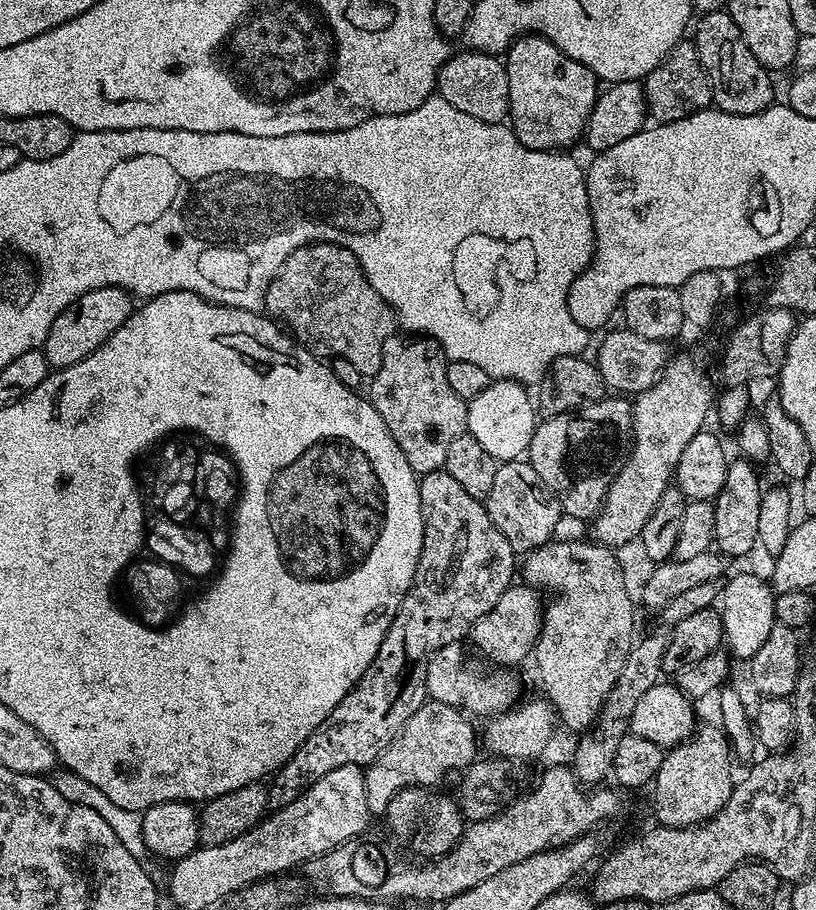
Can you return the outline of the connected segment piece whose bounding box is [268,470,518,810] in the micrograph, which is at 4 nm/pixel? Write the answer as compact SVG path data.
M443 470L423 473L418 483L424 519L424 545L410 590L404 596L398 614L382 646L378 646L378 654L374 654L374 662L370 662L366 674L358 678L346 698L334 706L332 713L313 730L310 738L306 738L299 750L275 773L268 788L269 809L283 808L285 804L294 802L307 788L314 786L318 778L326 778L326 774L330 774L330 770L338 770L338 766L367 766L376 760L378 754L382 754L382 750L386 750L386 746L390 746L392 739L400 733L402 726L406 726L414 710L421 708L424 701L429 699L426 686L429 658L442 646L463 641L463 636L465 639L471 633L478 618L485 616L494 602L502 598L504 591L513 587L512 575L518 572L518 556L498 526L494 526L487 507L481 501L470 498L470 494L462 490L461 484Z

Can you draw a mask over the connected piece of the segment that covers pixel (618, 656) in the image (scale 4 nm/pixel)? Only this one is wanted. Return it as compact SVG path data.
M591 539L585 540L564 540L561 544L549 542L536 548L534 551L527 553L522 560L522 580L529 586L539 586L545 593L552 592L552 601L547 601L544 610L544 621L540 627L540 636L536 639L534 649L534 660L536 656L536 672L540 675L540 684L544 687L543 695L549 704L558 713L558 720L561 725L565 724L574 734L580 734L592 727L596 716L602 710L603 703L606 702L610 690L614 689L614 684L618 681L618 676L622 671L622 666L626 663L626 658L630 654L634 641L637 639L636 634L636 616L632 613L632 596L628 593L628 584L624 581L624 568L620 565L620 560L613 549L608 548L605 544L598 544Z

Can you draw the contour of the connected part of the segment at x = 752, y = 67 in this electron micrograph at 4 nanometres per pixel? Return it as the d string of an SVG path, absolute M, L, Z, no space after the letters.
M726 10L703 13L695 21L695 28L694 43L712 84L712 104L722 112L739 116L758 114L773 107L773 77L760 65L758 58L750 54L750 46L746 46L746 38L742 38L742 30L738 30L731 14Z

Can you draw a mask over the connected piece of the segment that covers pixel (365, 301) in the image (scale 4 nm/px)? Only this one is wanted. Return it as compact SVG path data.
M307 244L305 248L294 250L270 282L264 295L263 311L283 325L307 352L321 358L346 358L364 378L378 374L382 366L382 346L386 346L386 338L394 335L398 328L396 313L380 297L378 290L370 286L358 258L337 244Z

